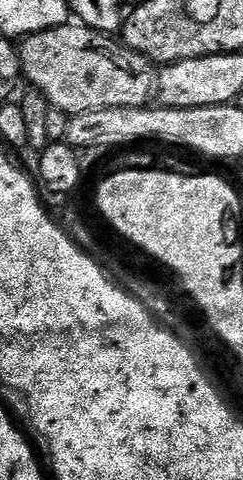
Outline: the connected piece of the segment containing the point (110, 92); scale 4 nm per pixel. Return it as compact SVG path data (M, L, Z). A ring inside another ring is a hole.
M83 24L29 34L18 46L23 77L32 81L31 89L46 99L53 111L61 110L64 116L102 108L147 107L154 98L153 63L112 38Z

